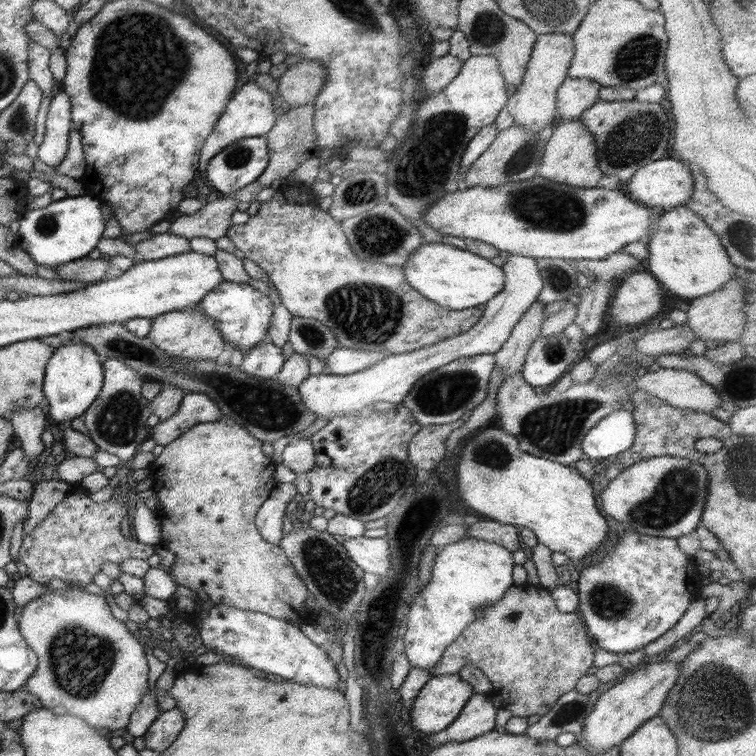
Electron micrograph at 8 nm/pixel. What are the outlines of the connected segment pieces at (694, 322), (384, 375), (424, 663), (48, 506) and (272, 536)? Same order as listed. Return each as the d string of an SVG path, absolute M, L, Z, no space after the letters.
M733 278L721 286L719 290L711 292L706 296L693 298L690 307L687 309L686 324L696 338L701 340L717 340L723 342L738 341L745 326L745 288L743 280Z
M510 254L507 258L505 257L501 266L503 288L481 307L481 318L469 330L417 350L401 354L387 354L385 358L377 360L369 368L357 370L355 374L347 374L347 376L327 373L309 375L297 388L301 403L316 418L327 417L328 420L337 416L356 414L357 411L371 403L399 404L417 379L429 374L429 371L437 370L437 367L461 357L497 352L509 337L520 316L535 302L543 286L543 280L534 258Z
M466 536L441 549L435 556L429 580L414 594L408 606L402 639L410 668L421 668L428 673L463 627L473 621L481 609L499 601L513 585L512 554L503 546Z
M38 478L32 490L31 499L28 501L28 515L22 526L22 535L25 537L30 530L33 530L37 523L49 514L49 511L67 496L73 486L69 483L57 480L45 480Z
M277 483L269 497L257 509L254 523L259 536L275 546L281 539L282 518L285 506L297 494L293 483Z

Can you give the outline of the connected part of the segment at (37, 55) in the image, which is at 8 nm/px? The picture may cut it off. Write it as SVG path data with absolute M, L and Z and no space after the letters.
M33 40L27 42L27 65L30 79L45 96L52 96L51 89L54 79L48 70L50 50L35 44Z

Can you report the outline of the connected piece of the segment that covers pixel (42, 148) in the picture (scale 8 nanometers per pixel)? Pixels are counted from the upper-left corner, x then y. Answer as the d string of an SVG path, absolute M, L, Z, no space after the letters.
M63 91L51 97L45 116L45 132L39 142L36 153L37 160L45 166L56 167L67 152L68 134L72 128L69 116L69 97Z

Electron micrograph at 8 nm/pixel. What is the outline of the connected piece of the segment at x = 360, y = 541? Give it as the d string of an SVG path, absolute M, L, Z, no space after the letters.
M385 537L347 538L341 542L348 558L363 572L371 572L377 577L385 576L390 570L389 544Z

